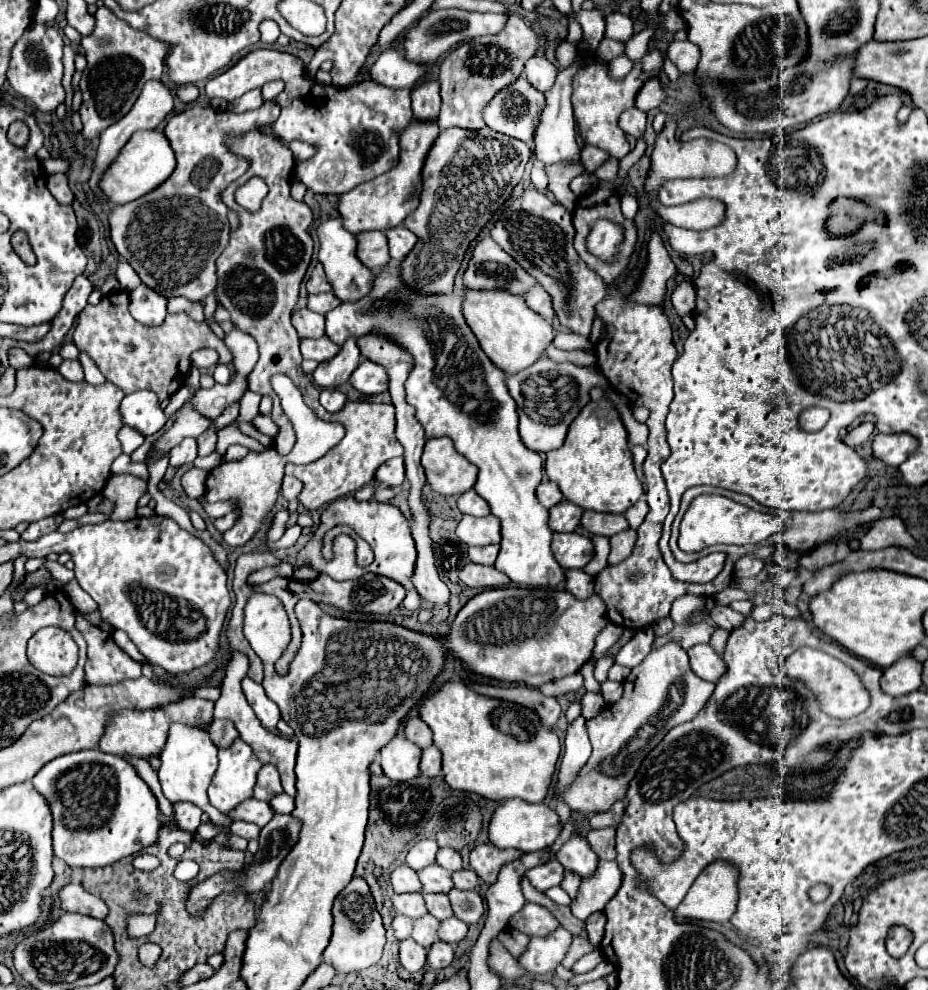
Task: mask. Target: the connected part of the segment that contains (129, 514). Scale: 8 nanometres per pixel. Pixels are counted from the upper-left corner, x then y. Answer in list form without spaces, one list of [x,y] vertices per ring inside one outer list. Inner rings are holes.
[[[132,474],[112,476],[108,480],[104,496],[116,504],[112,520],[132,520],[136,516],[136,502],[146,492],[146,484],[148,484],[146,480]]]

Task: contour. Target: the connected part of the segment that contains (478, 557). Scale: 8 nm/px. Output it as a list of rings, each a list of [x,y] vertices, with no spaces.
[[[492,544],[488,546],[478,546],[478,548],[470,548],[470,560],[474,564],[484,564],[484,566],[492,566],[496,556],[500,550],[499,544]]]

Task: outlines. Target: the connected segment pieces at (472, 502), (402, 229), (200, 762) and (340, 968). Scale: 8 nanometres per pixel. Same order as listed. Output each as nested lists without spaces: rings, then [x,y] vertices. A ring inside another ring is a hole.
[[[468,490],[458,498],[458,508],[462,514],[472,514],[472,516],[488,516],[490,508],[484,498],[476,494],[476,490]]]
[[[396,226],[396,228],[388,230],[386,236],[388,236],[388,246],[390,246],[390,256],[396,262],[402,262],[404,256],[408,256],[408,252],[416,244],[414,232],[410,232],[406,226]]]
[[[170,724],[170,730],[168,730],[168,740],[164,744],[164,750],[160,754],[160,760],[162,760],[162,766],[158,770],[158,776],[160,776],[160,784],[162,784],[162,794],[172,802],[192,802],[196,804],[202,812],[208,814],[210,820],[216,824],[223,826],[224,829],[221,833],[214,837],[214,840],[228,848],[229,842],[227,834],[227,817],[222,814],[216,808],[212,808],[208,804],[208,798],[206,798],[206,790],[208,790],[208,784],[212,782],[212,774],[216,772],[218,768],[218,758],[216,758],[218,750],[216,746],[212,744],[210,736],[206,730],[196,730],[194,726],[188,726],[188,724]]]
[[[356,876],[334,900],[334,932],[330,944],[324,950],[324,962],[332,964],[338,974],[348,974],[352,970],[364,970],[368,966],[374,966],[380,960],[382,948],[386,944],[384,934],[386,930],[370,894],[370,886],[364,878]]]

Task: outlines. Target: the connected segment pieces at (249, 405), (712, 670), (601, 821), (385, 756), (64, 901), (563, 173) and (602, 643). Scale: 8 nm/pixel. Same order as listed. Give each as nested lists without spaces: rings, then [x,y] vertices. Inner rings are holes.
[[[246,390],[244,398],[242,398],[242,402],[240,402],[240,416],[238,416],[238,420],[250,422],[250,420],[258,414],[260,400],[262,400],[260,394],[256,394],[256,392],[252,392],[252,390]]]
[[[696,644],[688,650],[690,656],[690,666],[692,670],[708,682],[716,682],[720,680],[720,676],[724,676],[726,664],[724,658],[720,654],[716,654],[716,650],[710,644]]]
[[[598,812],[598,814],[592,814],[590,816],[590,826],[592,828],[604,828],[604,826],[614,826],[616,828],[616,820],[614,820],[614,814],[612,812]]]
[[[396,736],[390,744],[380,750],[382,770],[390,780],[406,782],[420,774],[420,748],[406,740],[404,736]]]
[[[70,882],[60,890],[60,906],[66,912],[80,912],[94,918],[106,918],[108,906],[98,896],[84,890],[82,884]]]
[[[558,164],[558,166],[546,166],[546,174],[548,174],[548,180],[550,180],[550,186],[548,190],[554,194],[554,198],[566,206],[568,210],[572,210],[576,206],[576,196],[574,192],[570,190],[570,180],[578,174],[584,172],[584,166],[578,164],[576,168],[570,168],[564,164]]]
[[[608,622],[605,628],[597,636],[592,652],[591,660],[599,659],[611,646],[613,646],[623,634],[624,628],[613,622]]]

